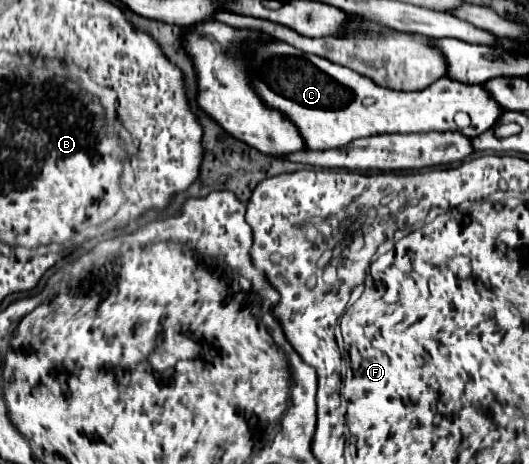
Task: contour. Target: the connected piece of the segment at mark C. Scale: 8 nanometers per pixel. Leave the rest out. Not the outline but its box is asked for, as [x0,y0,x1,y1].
[251,41,503,151]

